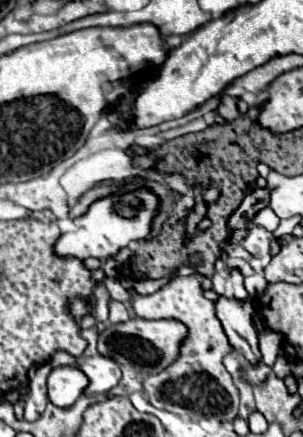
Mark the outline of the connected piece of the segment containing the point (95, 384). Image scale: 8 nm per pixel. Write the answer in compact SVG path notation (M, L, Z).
M95 355L95 357L79 357L75 367L85 369L85 377L89 379L89 385L85 387L85 395L99 395L99 393L107 393L109 389L113 389L119 379L121 379L121 369L119 365L105 355Z

